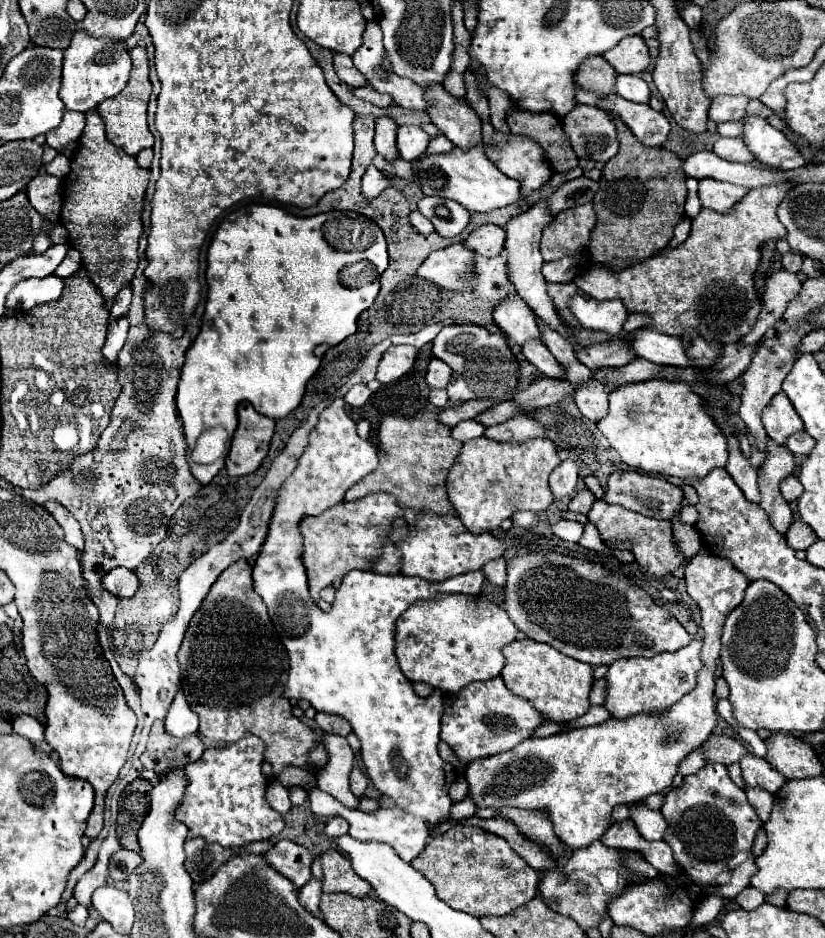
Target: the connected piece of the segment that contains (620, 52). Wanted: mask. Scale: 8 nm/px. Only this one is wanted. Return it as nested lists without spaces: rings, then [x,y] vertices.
[[[625,37],[617,47],[603,53],[607,63],[619,73],[619,75],[633,75],[641,73],[649,65],[649,49],[643,41],[643,37]]]

